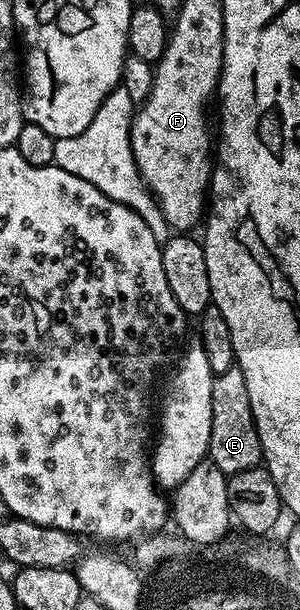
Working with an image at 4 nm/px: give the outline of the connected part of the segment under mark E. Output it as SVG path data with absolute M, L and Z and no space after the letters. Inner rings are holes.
M239 366L217 374L211 385L211 433L208 444L209 460L228 477L257 467L263 460L261 440L253 421L249 392L246 391L245 376Z

